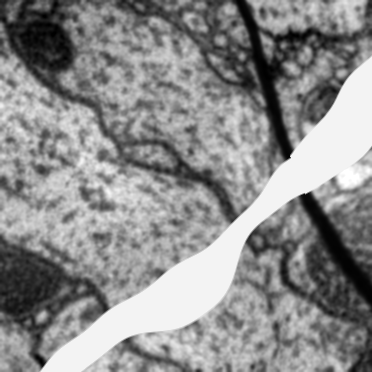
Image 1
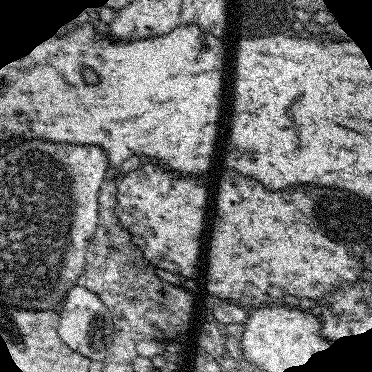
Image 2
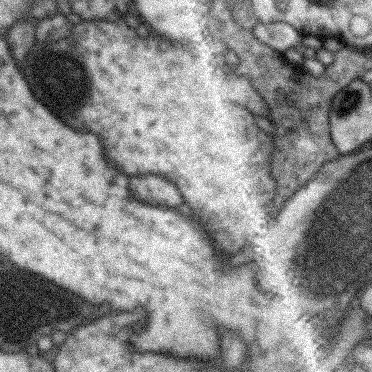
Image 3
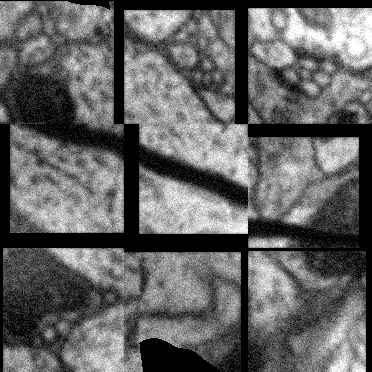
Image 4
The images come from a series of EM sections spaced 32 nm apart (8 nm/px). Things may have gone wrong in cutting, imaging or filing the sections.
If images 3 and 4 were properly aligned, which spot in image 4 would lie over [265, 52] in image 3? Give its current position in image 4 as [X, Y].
[262, 71]

